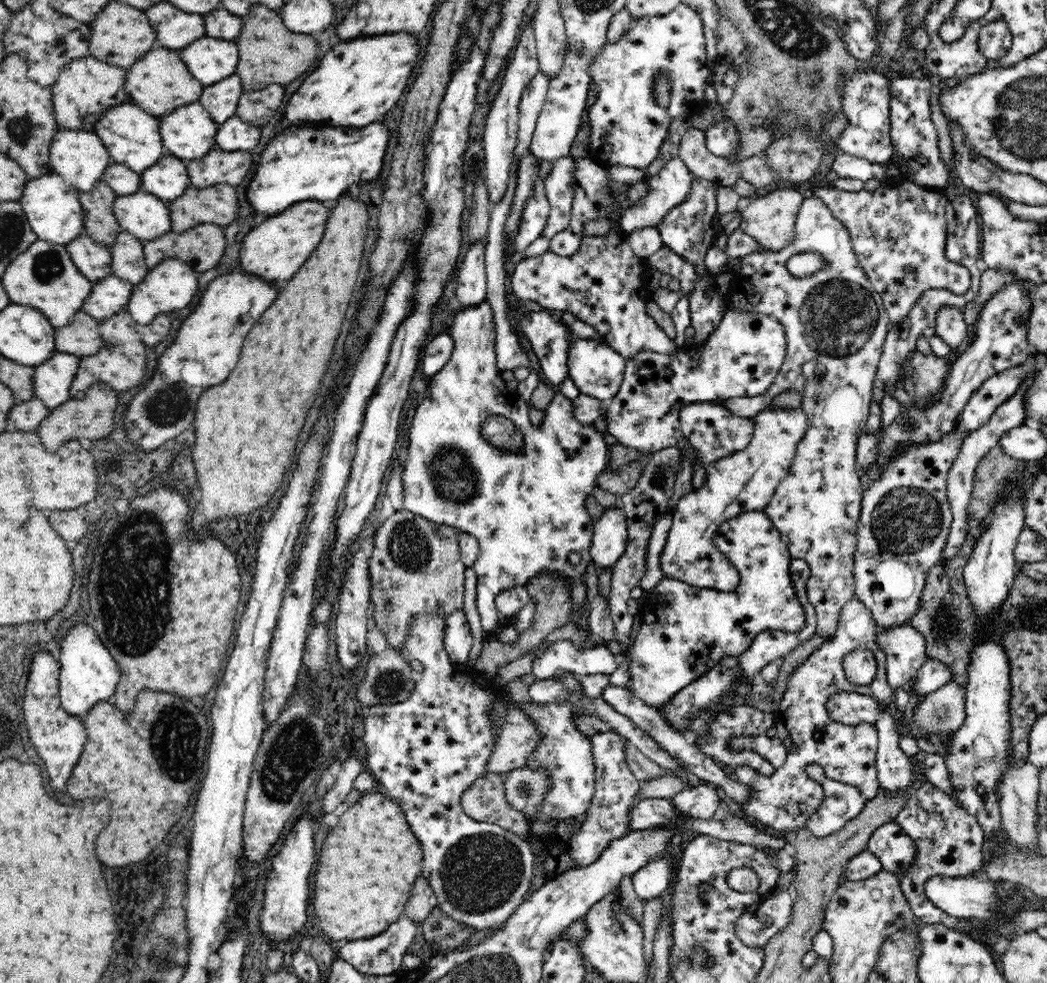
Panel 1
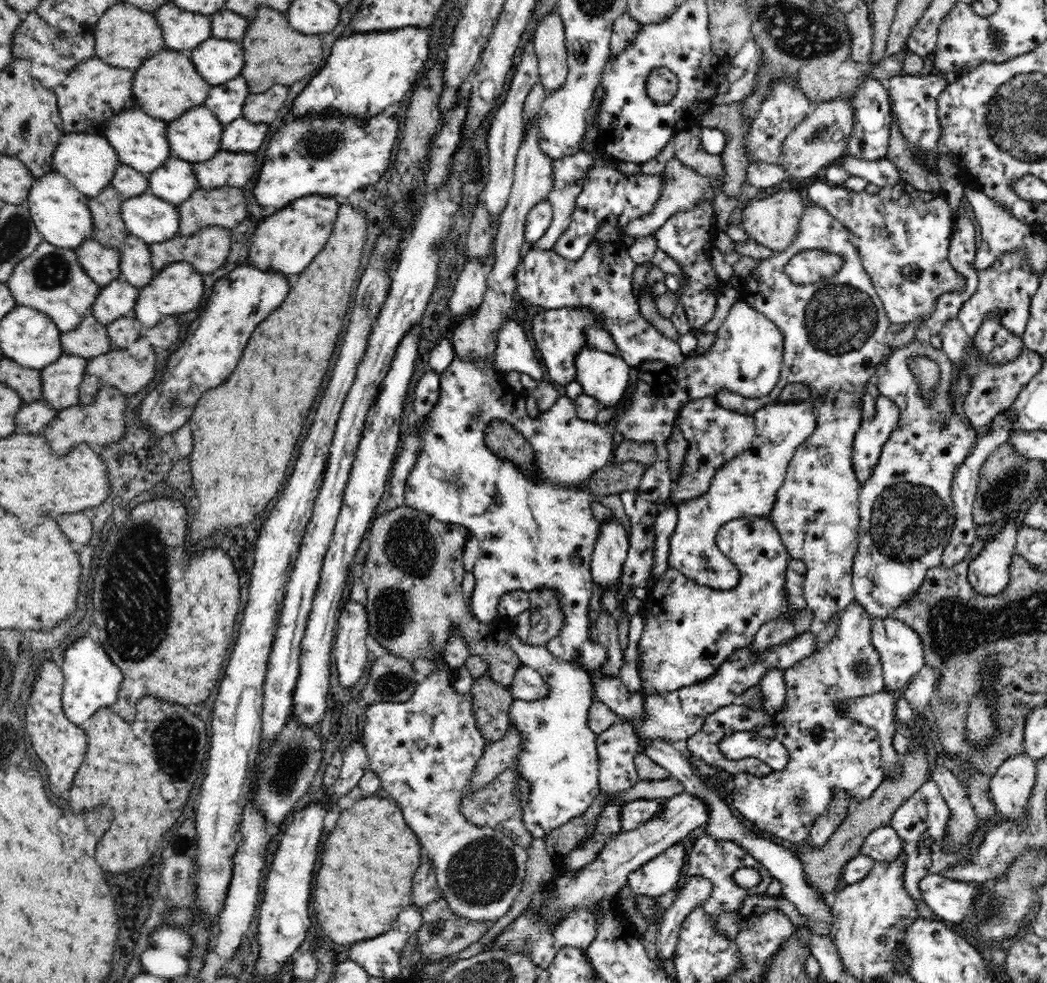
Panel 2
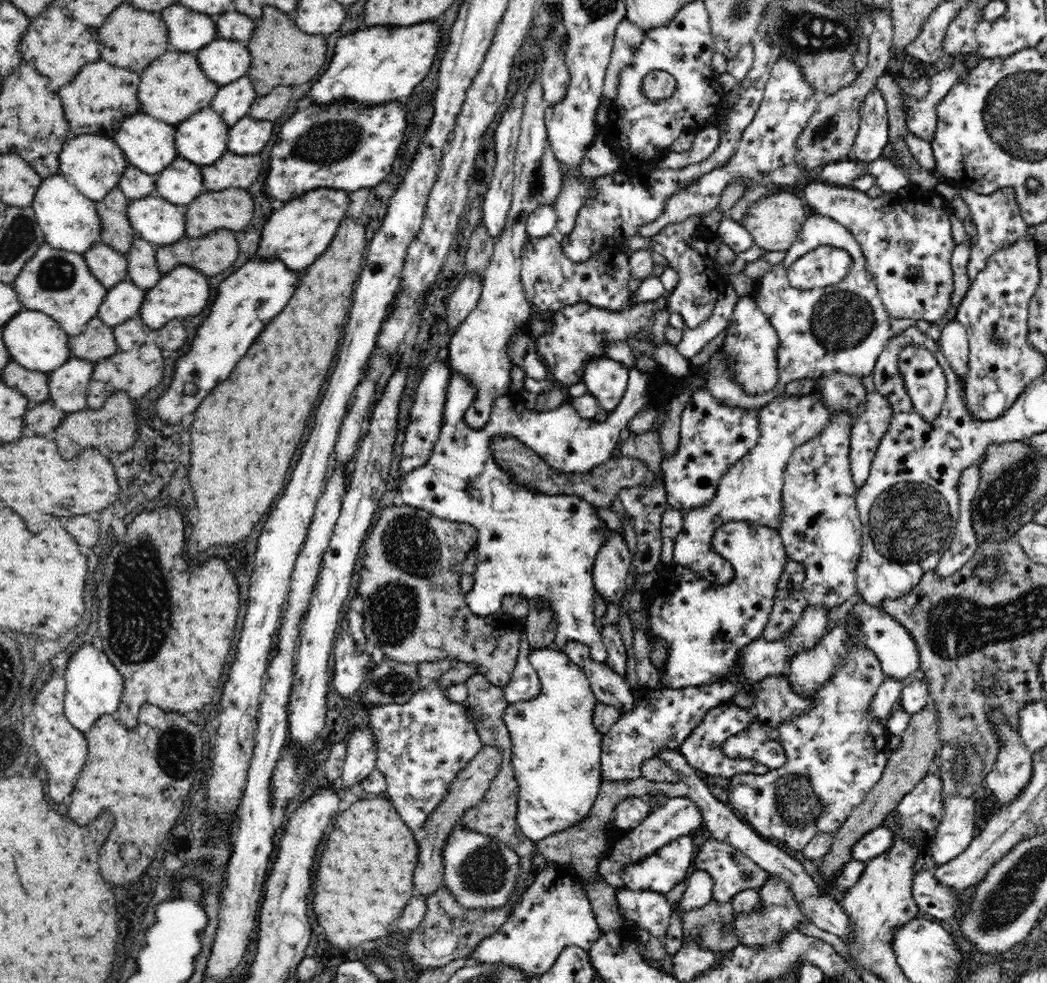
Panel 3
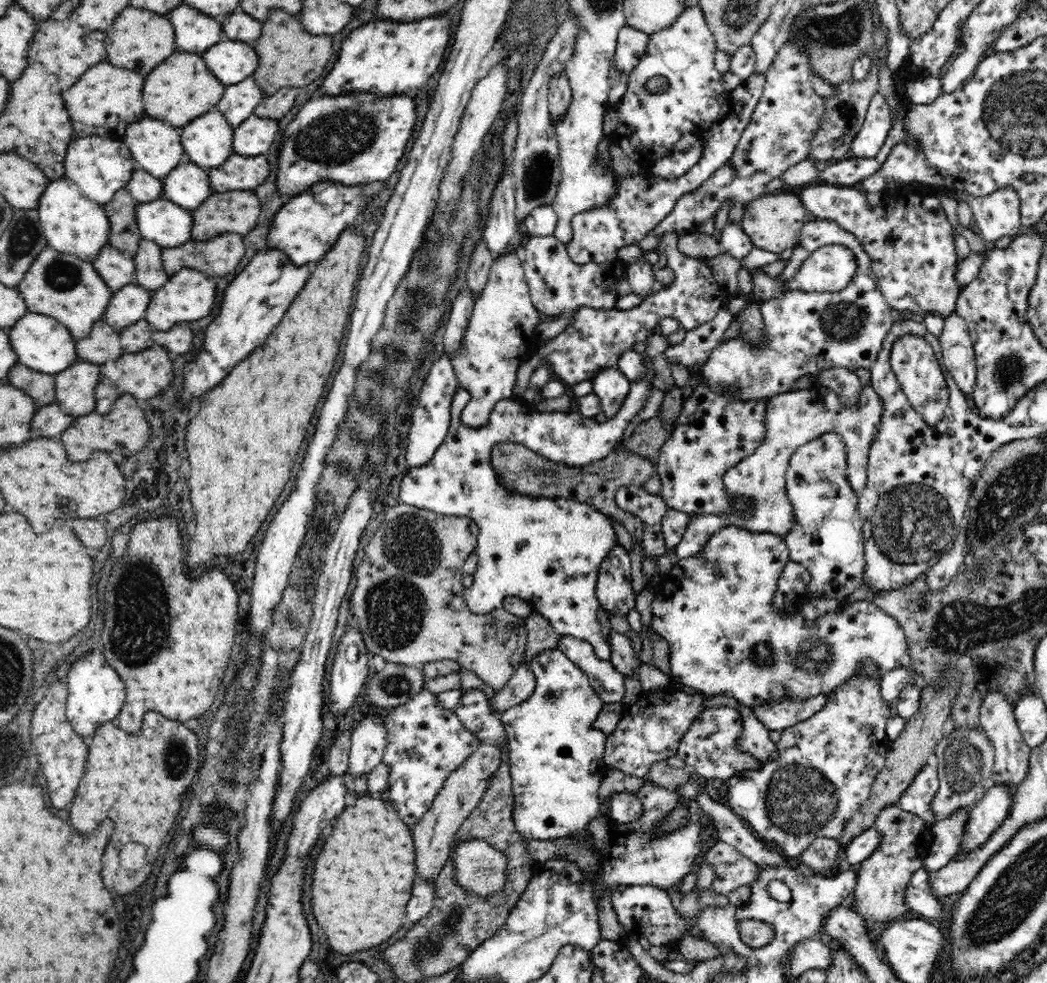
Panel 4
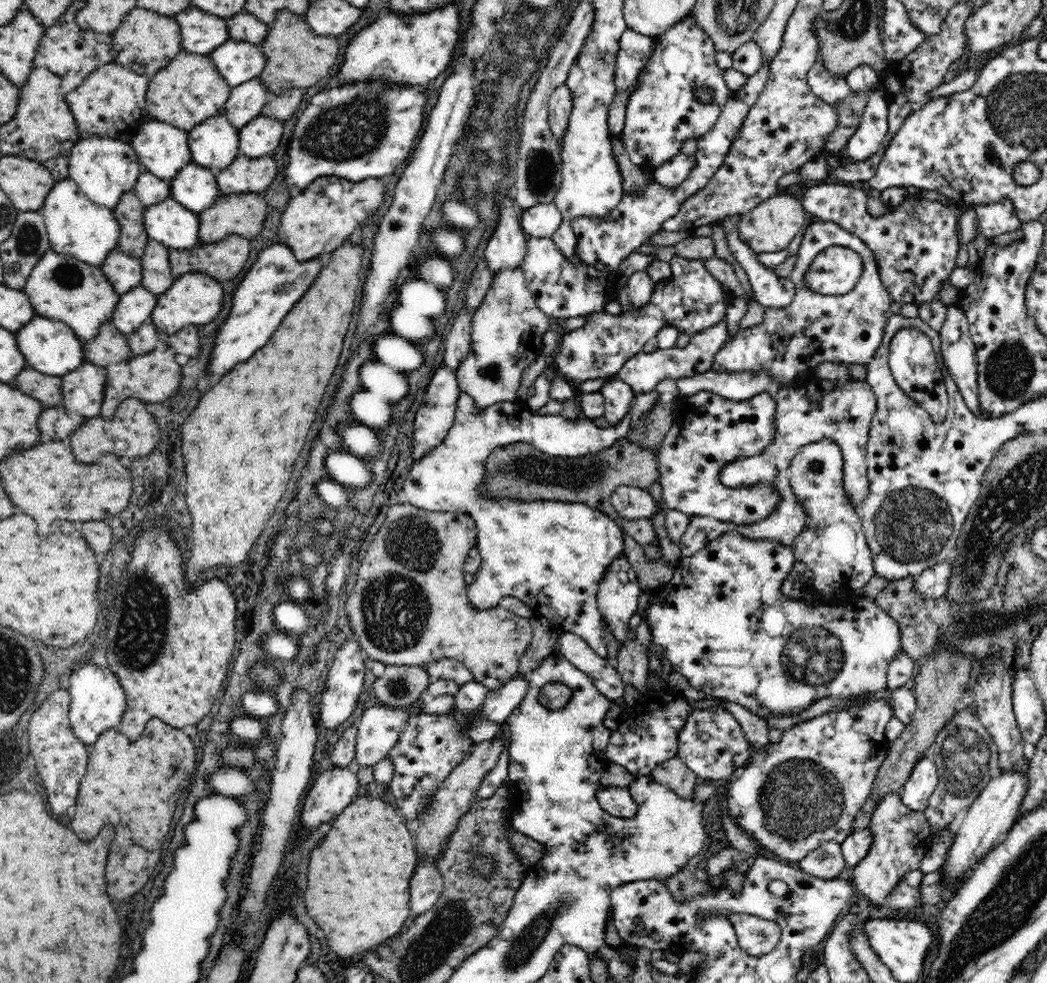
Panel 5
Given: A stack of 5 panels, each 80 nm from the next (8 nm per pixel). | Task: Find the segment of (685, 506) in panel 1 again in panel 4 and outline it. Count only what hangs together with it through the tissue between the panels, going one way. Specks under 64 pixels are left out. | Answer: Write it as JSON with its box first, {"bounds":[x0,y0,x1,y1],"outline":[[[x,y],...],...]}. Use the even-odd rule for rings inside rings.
{"bounds":[676,385,882,559],"outline":[[[814,385],[802,390],[788,391],[768,399],[766,410],[766,435],[756,453],[749,455],[728,470],[723,477],[723,486],[732,499],[746,499],[750,506],[744,512],[728,512],[720,515],[690,515],[688,526],[676,545],[678,559],[699,556],[709,538],[726,526],[739,526],[752,532],[769,532],[784,539],[796,524],[792,503],[786,495],[785,472],[792,454],[804,444],[813,442],[827,433],[836,433],[846,445],[848,483],[852,491],[865,490],[868,473],[868,454],[878,432],[882,412],[881,398],[872,385],[860,390],[856,406],[845,406],[840,395],[824,385]]]}

